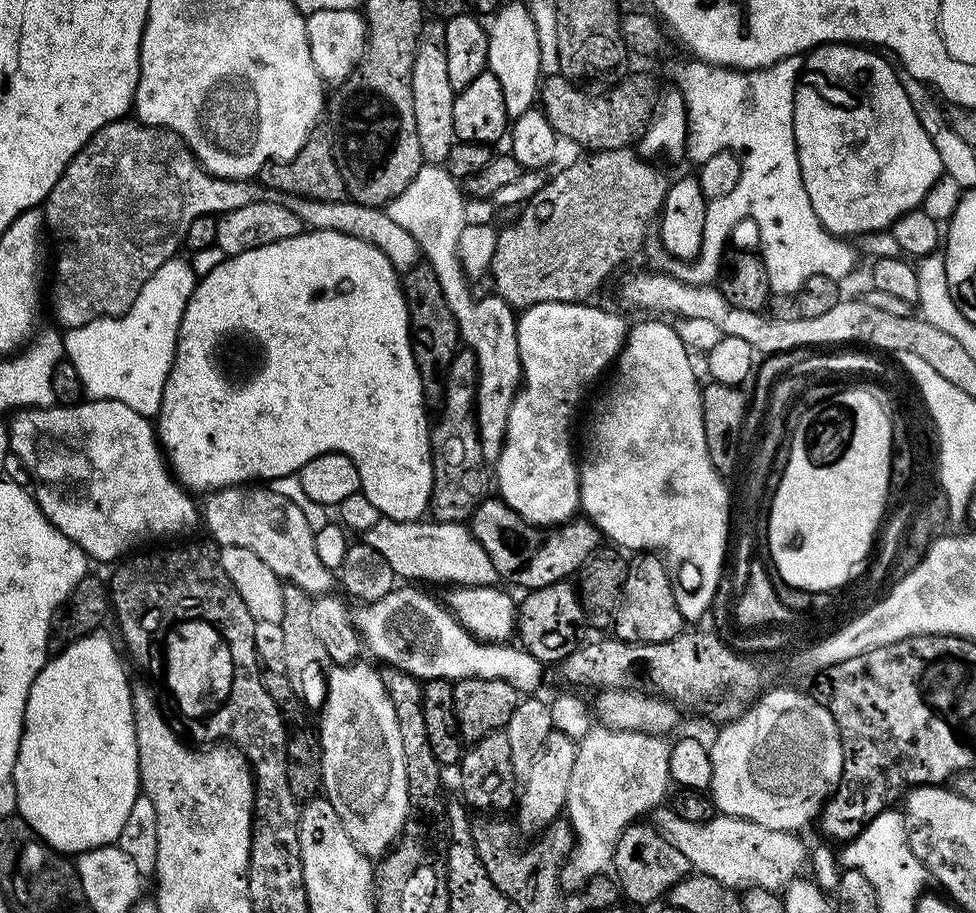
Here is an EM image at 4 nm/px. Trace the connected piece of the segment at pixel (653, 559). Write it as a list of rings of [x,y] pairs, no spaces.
[[[636,554],[628,560],[626,586],[616,615],[614,636],[629,644],[661,644],[670,642],[685,631],[686,621],[678,610],[674,576],[669,565],[656,554]]]

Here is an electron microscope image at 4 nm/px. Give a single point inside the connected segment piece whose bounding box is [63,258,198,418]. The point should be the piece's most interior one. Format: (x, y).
(128, 358)

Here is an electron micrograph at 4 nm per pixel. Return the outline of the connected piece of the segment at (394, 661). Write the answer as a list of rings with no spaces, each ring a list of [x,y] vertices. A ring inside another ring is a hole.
[[[397,586],[393,588],[386,598],[382,598],[373,604],[366,604],[357,607],[354,612],[354,623],[356,631],[362,637],[362,644],[365,649],[368,648],[389,668],[397,668],[406,674],[416,677],[423,682],[426,680],[464,680],[465,678],[498,678],[510,682],[517,692],[527,694],[532,692],[540,684],[546,672],[545,665],[541,664],[523,647],[505,643],[487,643],[476,639],[471,632],[463,627],[456,616],[448,610],[447,607],[438,599],[427,596],[424,592],[419,592],[416,586]]]

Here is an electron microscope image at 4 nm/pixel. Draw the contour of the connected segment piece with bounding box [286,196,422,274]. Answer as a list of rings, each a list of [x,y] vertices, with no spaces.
[[[290,196],[287,197],[286,203],[290,210],[294,210],[294,214],[298,214],[298,218],[302,218],[302,222],[309,229],[318,232],[334,230],[338,234],[346,234],[350,238],[370,242],[370,246],[382,250],[382,254],[386,254],[386,258],[390,258],[397,273],[403,274],[414,270],[414,266],[421,263],[422,253],[418,242],[414,242],[413,236],[404,227],[398,226],[398,222],[393,222],[390,214],[384,208],[366,206],[351,198],[310,200],[302,196]]]

